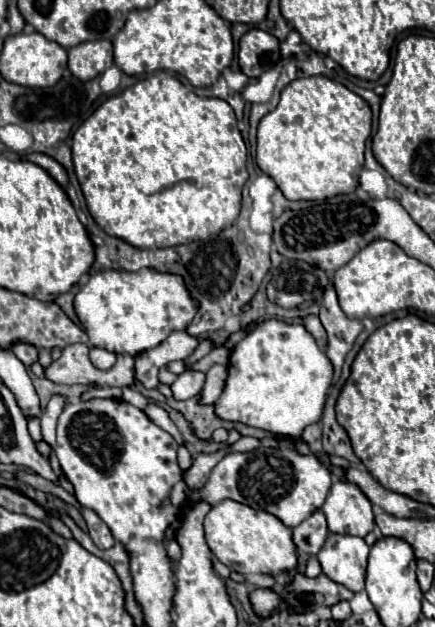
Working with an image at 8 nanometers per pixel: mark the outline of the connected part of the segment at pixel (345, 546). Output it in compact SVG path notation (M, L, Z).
M329 534L325 546L317 554L323 574L353 592L361 592L365 588L367 556L367 542L349 534Z

